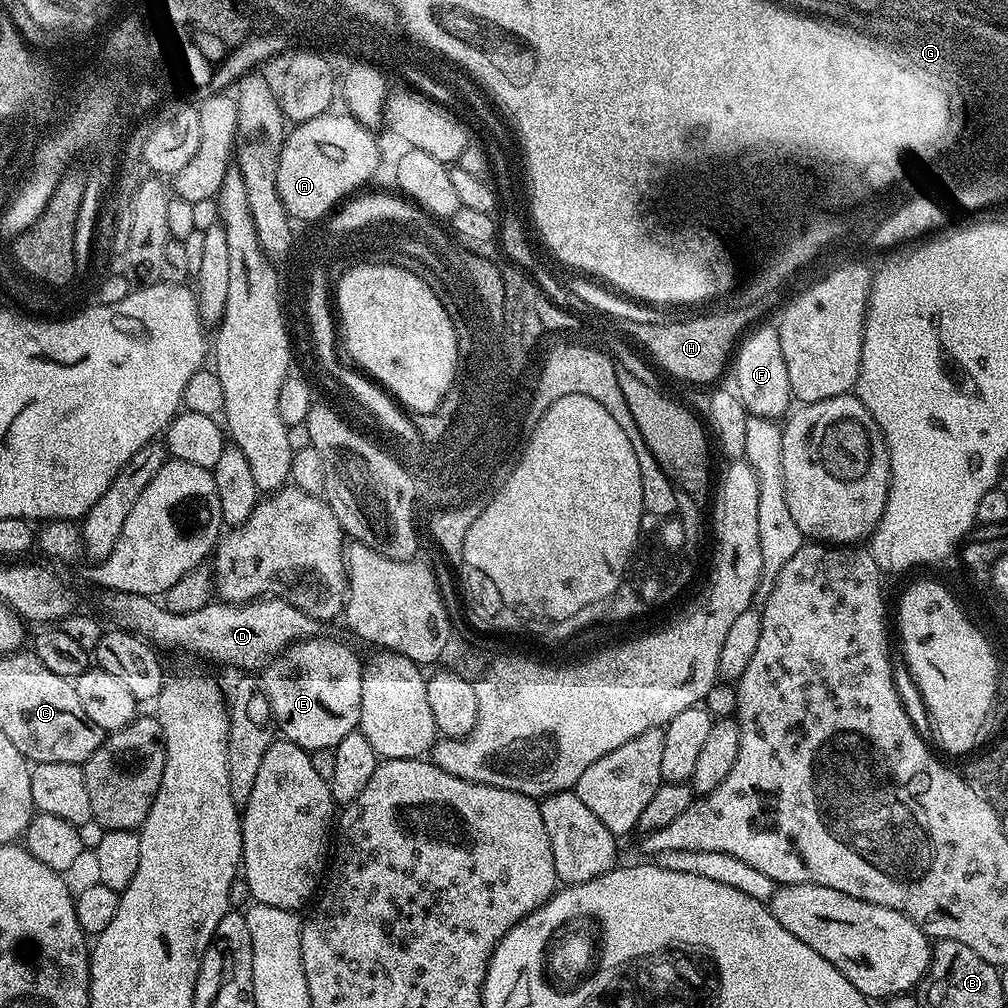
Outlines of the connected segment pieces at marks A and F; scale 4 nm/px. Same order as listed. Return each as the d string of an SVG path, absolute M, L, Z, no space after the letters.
M350 114L332 115L315 116L295 125L284 138L282 158L278 164L278 194L288 210L289 217L297 221L298 219L323 221L341 201L351 197L357 190L363 189L363 184L380 168L380 144L376 141L377 133L360 124Z
M775 327L759 328L749 331L741 339L734 353L734 368L736 364L734 390L740 396L740 401L744 404L744 409L748 411L749 417L760 416L762 419L776 422L794 404L790 374L786 374L786 362L782 358L779 331Z

